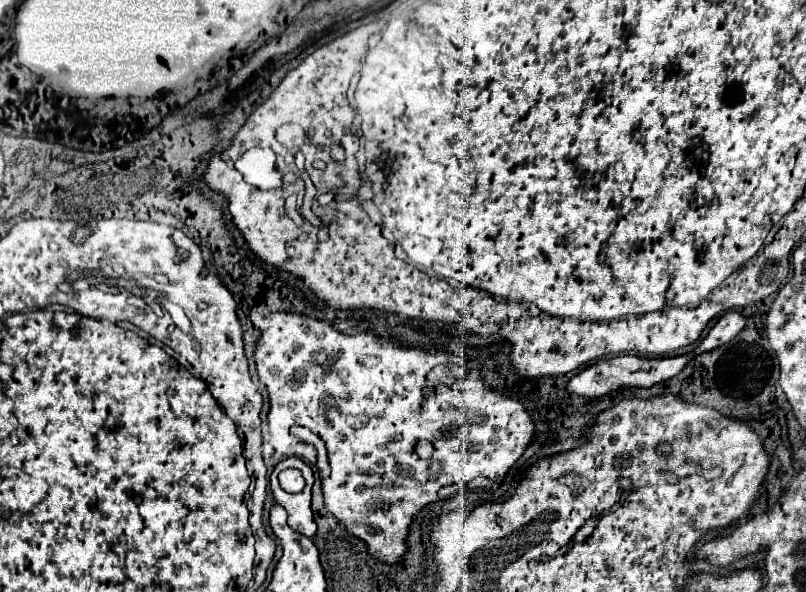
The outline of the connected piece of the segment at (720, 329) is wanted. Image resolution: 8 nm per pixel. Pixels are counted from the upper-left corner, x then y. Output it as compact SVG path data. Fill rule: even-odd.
M727 312L723 314L715 326L709 330L709 334L703 338L703 342L699 344L699 354L707 352L707 350L715 350L719 346L723 346L725 342L733 340L745 326L745 318L737 312Z

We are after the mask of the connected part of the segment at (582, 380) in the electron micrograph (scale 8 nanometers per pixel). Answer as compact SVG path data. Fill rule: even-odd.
M617 356L611 360L599 360L593 366L587 366L583 372L579 372L577 376L573 376L565 390L579 394L579 396L587 396L587 398L597 398L597 396L605 396L611 390L619 390L619 388L627 388L627 386L643 386L649 388L655 382L663 382L673 378L675 374L679 374L683 370L683 366L687 364L687 356L669 356L669 358L639 358L639 356Z

